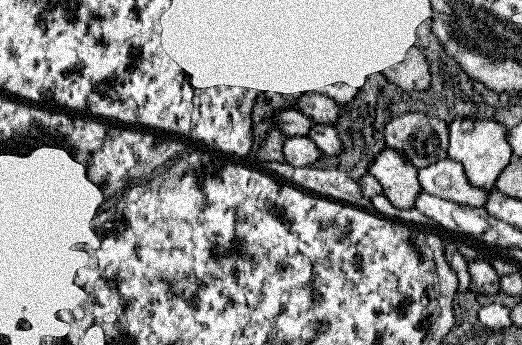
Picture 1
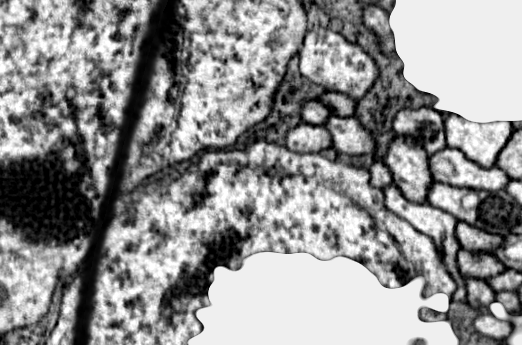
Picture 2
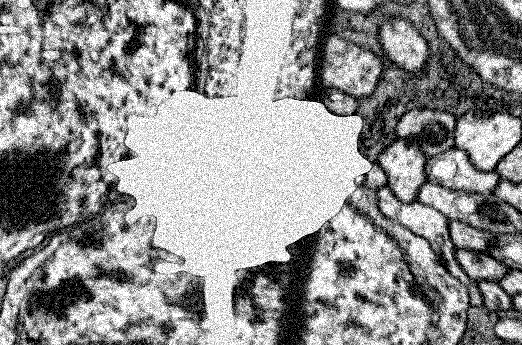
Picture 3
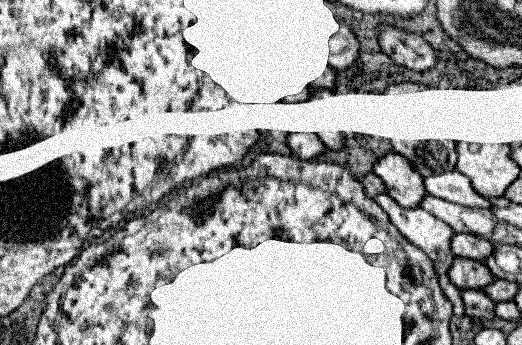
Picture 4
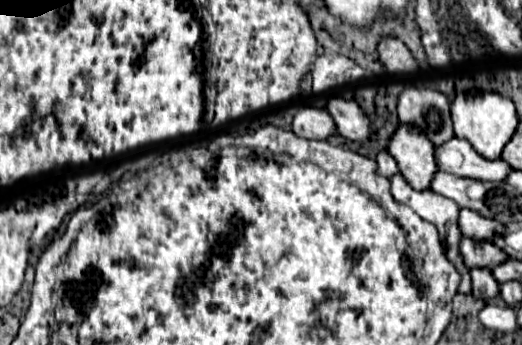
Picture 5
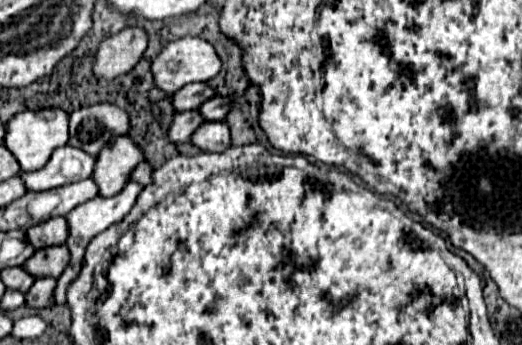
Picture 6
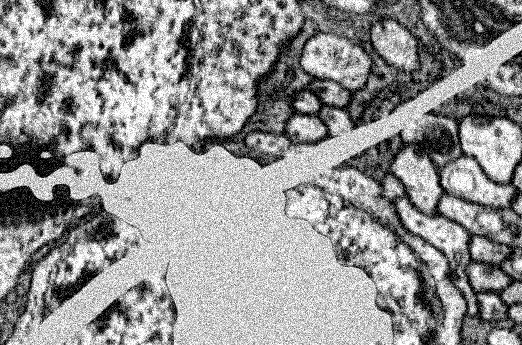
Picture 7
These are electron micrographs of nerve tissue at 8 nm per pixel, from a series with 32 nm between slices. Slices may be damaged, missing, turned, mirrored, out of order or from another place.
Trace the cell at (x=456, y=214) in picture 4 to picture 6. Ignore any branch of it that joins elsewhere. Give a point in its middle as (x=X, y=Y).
(x=76, y=194)

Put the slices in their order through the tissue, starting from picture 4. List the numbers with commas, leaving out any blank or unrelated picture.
4, 1, 6, 7, 3, 5, 2

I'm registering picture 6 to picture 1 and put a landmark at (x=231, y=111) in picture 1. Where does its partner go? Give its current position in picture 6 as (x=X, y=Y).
(x=284, y=95)

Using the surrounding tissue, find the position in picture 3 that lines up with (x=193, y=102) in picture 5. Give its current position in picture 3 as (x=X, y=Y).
(x=186, y=84)

